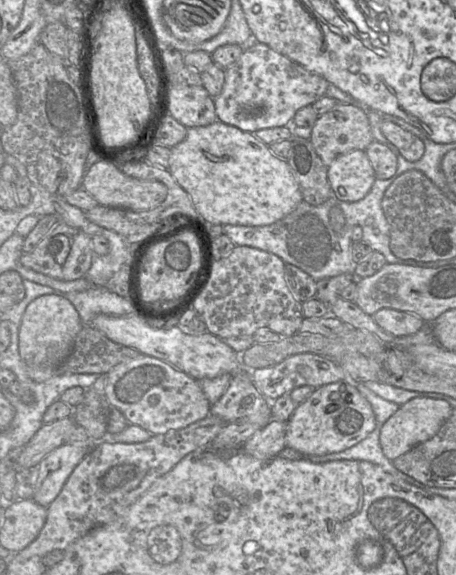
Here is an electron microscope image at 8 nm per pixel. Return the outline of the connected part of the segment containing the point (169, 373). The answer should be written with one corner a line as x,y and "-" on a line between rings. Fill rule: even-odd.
144,354
117,364
107,373
104,395
109,405
117,408
129,424
140,426
152,435
187,427
207,417
211,408
197,380
165,361

